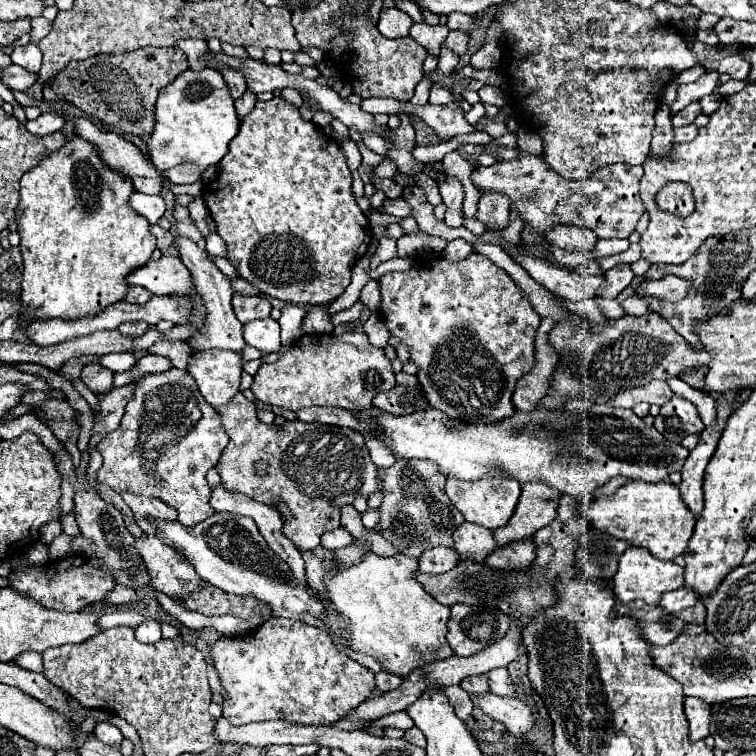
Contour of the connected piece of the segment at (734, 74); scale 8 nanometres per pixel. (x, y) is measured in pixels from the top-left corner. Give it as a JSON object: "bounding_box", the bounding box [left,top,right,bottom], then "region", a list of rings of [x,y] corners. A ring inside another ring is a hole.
{"bounding_box":[714,55,750,79],"region":[[[728,55],[722,61],[714,63],[714,69],[718,73],[728,73],[732,79],[744,79],[750,73],[750,65],[748,59],[740,57],[740,55]]]}

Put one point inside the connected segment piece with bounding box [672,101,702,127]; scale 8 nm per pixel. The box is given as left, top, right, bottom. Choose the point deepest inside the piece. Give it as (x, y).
(688, 114)

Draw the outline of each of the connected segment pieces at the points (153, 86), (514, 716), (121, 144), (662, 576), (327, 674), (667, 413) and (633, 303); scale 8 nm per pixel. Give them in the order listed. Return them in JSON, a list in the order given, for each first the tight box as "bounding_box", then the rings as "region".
[{"bounding_box":[52,47,188,141],"region":[[[144,47],[120,55],[96,55],[84,61],[72,61],[52,81],[52,89],[64,101],[76,105],[84,113],[102,123],[136,133],[148,141],[154,125],[154,103],[158,89],[172,83],[188,69],[188,59],[176,47]]]},{"bounding_box":[470,693,534,735],"region":[[[484,693],[472,695],[470,699],[476,707],[482,709],[482,713],[504,723],[508,733],[524,735],[534,725],[532,711],[516,697],[496,697],[494,693]]]},{"bounding_box":[72,119,164,195],"region":[[[72,119],[72,123],[74,123],[74,129],[76,129],[78,135],[82,135],[86,141],[90,141],[90,143],[96,145],[96,149],[100,151],[102,161],[104,161],[110,169],[114,169],[114,171],[118,171],[118,173],[122,173],[122,175],[126,175],[126,177],[132,179],[136,191],[148,193],[148,195],[158,195],[158,193],[162,191],[162,187],[164,187],[164,175],[154,169],[154,165],[150,163],[150,159],[148,159],[134,143],[126,141],[126,139],[120,137],[118,133],[102,131],[98,125],[94,125],[94,123],[88,121],[88,119]]]},{"bounding_box":[612,547,684,605],"region":[[[630,547],[618,561],[618,571],[612,577],[612,589],[620,603],[630,603],[634,599],[642,599],[648,605],[658,605],[666,591],[680,589],[684,585],[684,569],[674,561],[662,561],[652,557],[644,547]]]},{"bounding_box":[212,617,376,725],"region":[[[270,617],[250,635],[220,639],[212,645],[212,659],[228,691],[222,715],[232,725],[254,721],[330,725],[344,719],[376,689],[370,669],[342,655],[322,629],[292,619]]]},{"bounding_box":[654,395,704,443],"region":[[[674,395],[666,405],[660,407],[654,427],[674,443],[680,443],[686,435],[704,431],[704,423],[698,415],[696,405],[678,395]]]},{"bounding_box":[622,297,648,315],"region":[[[630,297],[630,299],[626,299],[624,303],[622,303],[622,307],[624,307],[624,311],[628,313],[628,315],[644,315],[646,311],[648,311],[648,307],[646,307],[646,303],[640,299],[640,297]]]}]

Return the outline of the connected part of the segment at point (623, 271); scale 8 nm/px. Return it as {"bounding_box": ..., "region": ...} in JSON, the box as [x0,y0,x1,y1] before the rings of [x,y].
{"bounding_box":[598,265,634,299],"region":[[[616,265],[614,269],[606,271],[604,279],[606,279],[604,289],[602,289],[602,293],[598,293],[598,297],[616,299],[620,295],[620,291],[634,279],[634,273],[632,273],[630,265]]]}

